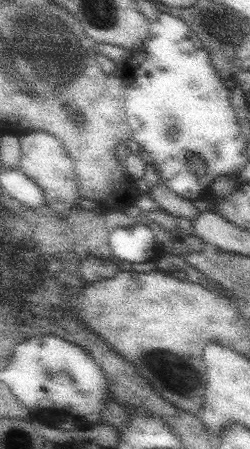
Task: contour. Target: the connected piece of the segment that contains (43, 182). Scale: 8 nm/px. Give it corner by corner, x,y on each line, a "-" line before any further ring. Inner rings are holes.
30,130
20,138
20,170
36,182
44,192
44,204
56,214
68,214
78,206
80,200
80,184
74,168
74,160
68,156
62,140
44,130

